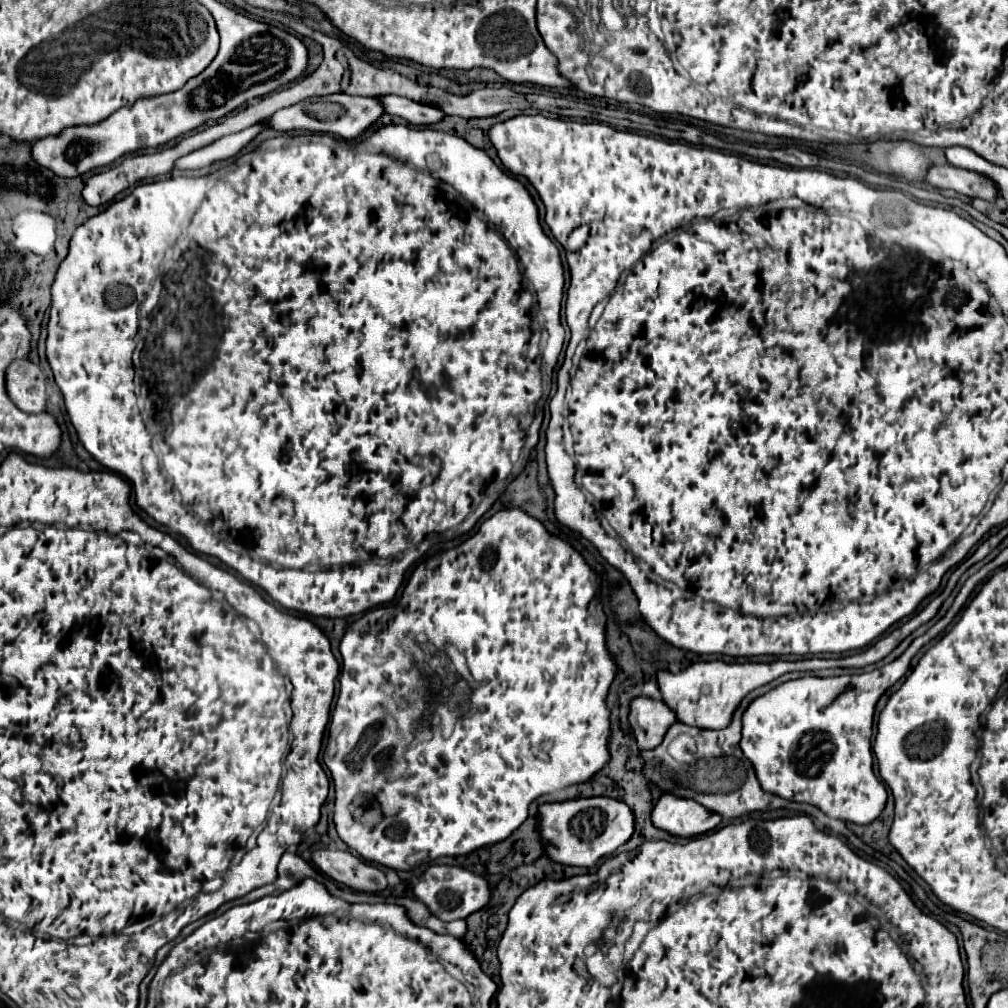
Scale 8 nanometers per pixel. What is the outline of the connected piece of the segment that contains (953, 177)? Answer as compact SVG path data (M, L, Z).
M950 165L928 167L928 171L924 175L924 183L928 183L930 187L936 187L936 189L952 189L960 195L978 197L978 199L986 199L986 201L994 201L998 197L996 187L986 177L966 171L966 169L956 169Z

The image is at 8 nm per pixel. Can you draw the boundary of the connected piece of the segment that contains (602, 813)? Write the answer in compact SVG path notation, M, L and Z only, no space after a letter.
M588 797L540 805L540 835L550 859L564 865L594 867L602 857L614 855L634 833L634 811L610 797Z

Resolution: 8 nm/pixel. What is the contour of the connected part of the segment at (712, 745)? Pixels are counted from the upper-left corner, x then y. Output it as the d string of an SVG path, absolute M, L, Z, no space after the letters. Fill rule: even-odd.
M736 711L734 713L734 719L730 723L728 729L720 729L720 731L710 731L710 729L700 729L700 727L692 727L692 725L684 725L684 723L674 723L670 727L670 731L666 733L664 741L656 747L656 749L650 749L650 751L642 751L642 757L646 759L648 763L648 779L662 787L664 791L672 791L680 797L688 797L688 799L694 799L698 803L702 803L706 809L710 811L716 811L720 813L722 817L742 817L746 813L752 813L752 811L766 811L766 809L774 809L774 807L786 807L786 809L794 809L794 811L806 811L810 815L820 819L826 827L830 827L834 833L840 833L844 835L854 847L858 847L862 851L864 847L864 841L860 837L856 837L844 821L838 821L838 819L832 819L828 817L826 813L822 813L820 809L816 809L814 805L800 805L800 803L792 803L792 801L786 801L774 793L768 793L768 791L762 791L760 787L760 781L754 773L754 765L744 757L742 749L738 747L738 741L740 741L740 731L742 731L742 715L744 711ZM680 733L686 733L694 739L696 743L696 759L694 759L694 765L686 765L686 763L678 763L670 753L668 753L668 743L680 735Z

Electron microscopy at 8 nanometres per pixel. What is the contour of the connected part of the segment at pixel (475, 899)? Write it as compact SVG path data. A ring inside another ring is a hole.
M430 865L418 883L414 885L414 895L428 907L432 915L436 915L442 921L456 921L456 919L466 919L468 915L484 909L490 899L492 899L492 887L490 883L464 869L464 867L452 867L452 865Z

